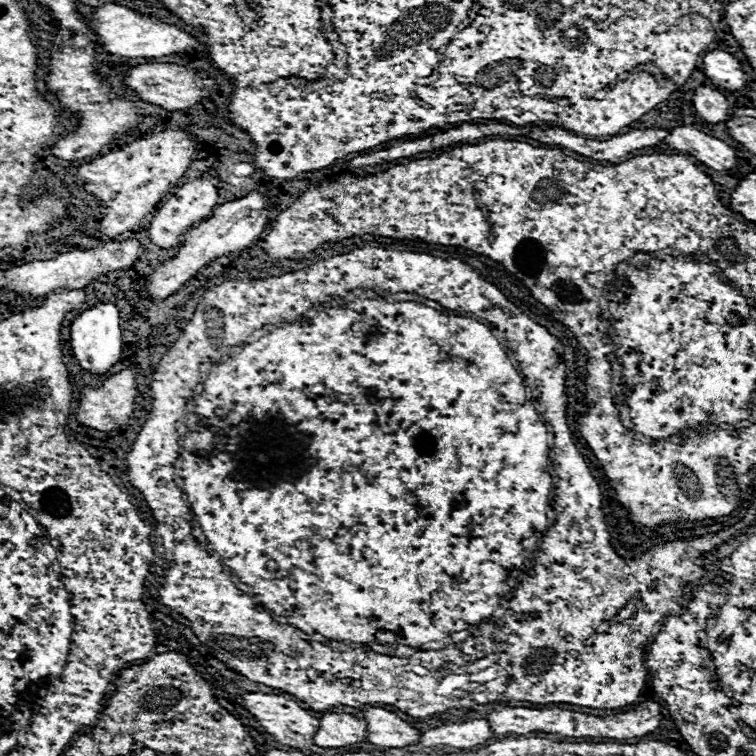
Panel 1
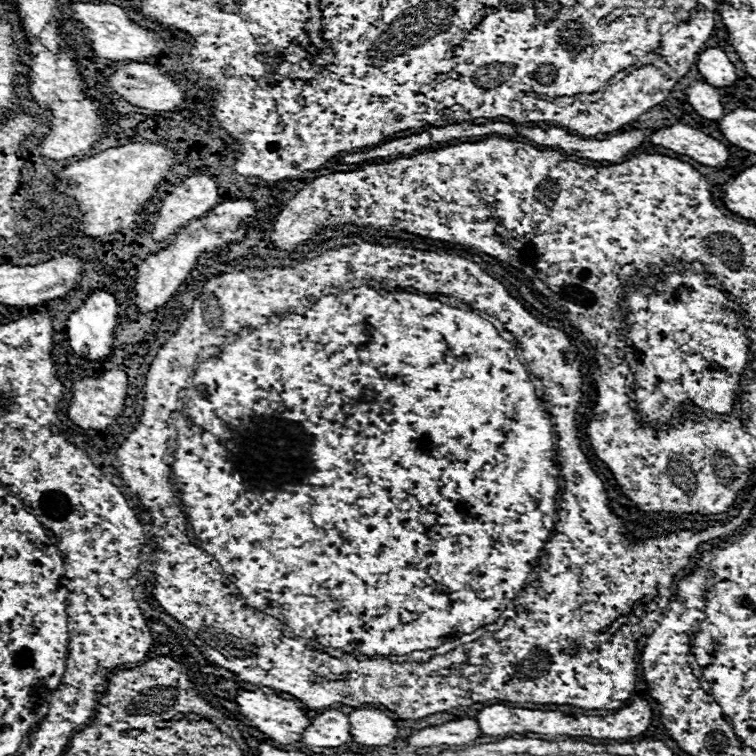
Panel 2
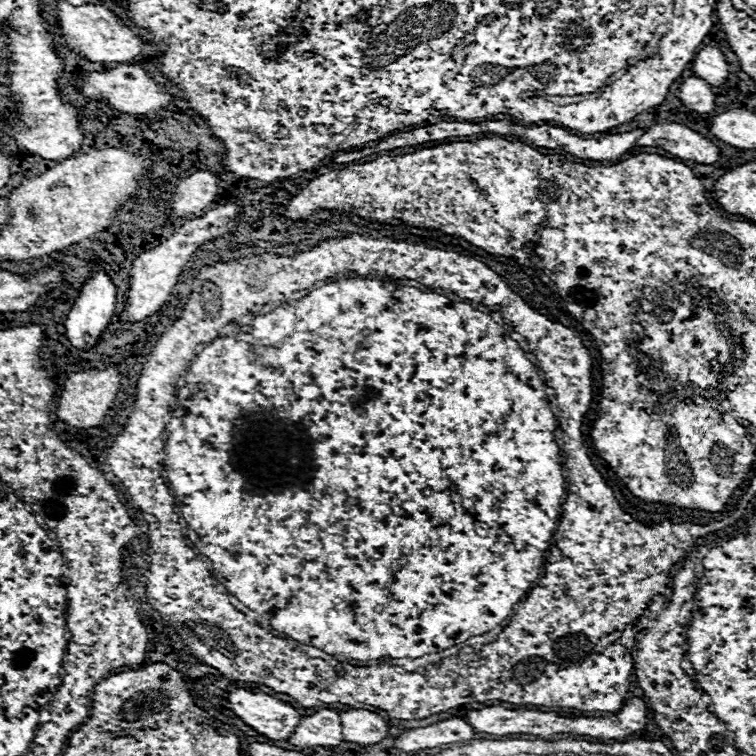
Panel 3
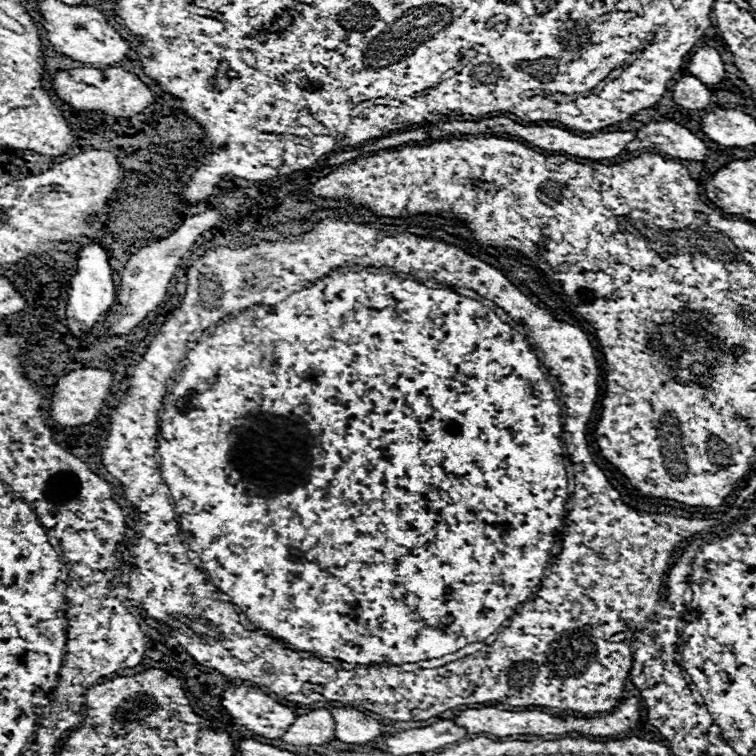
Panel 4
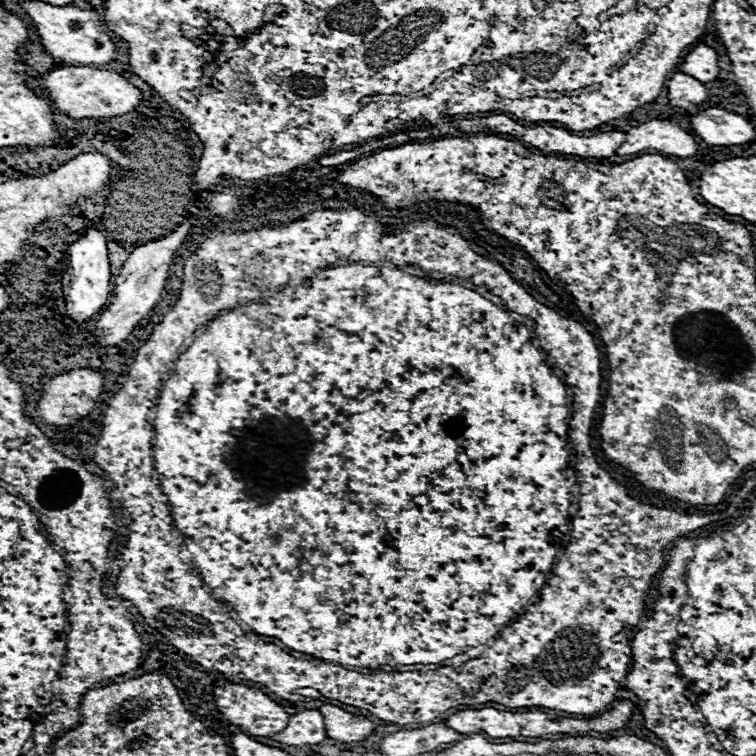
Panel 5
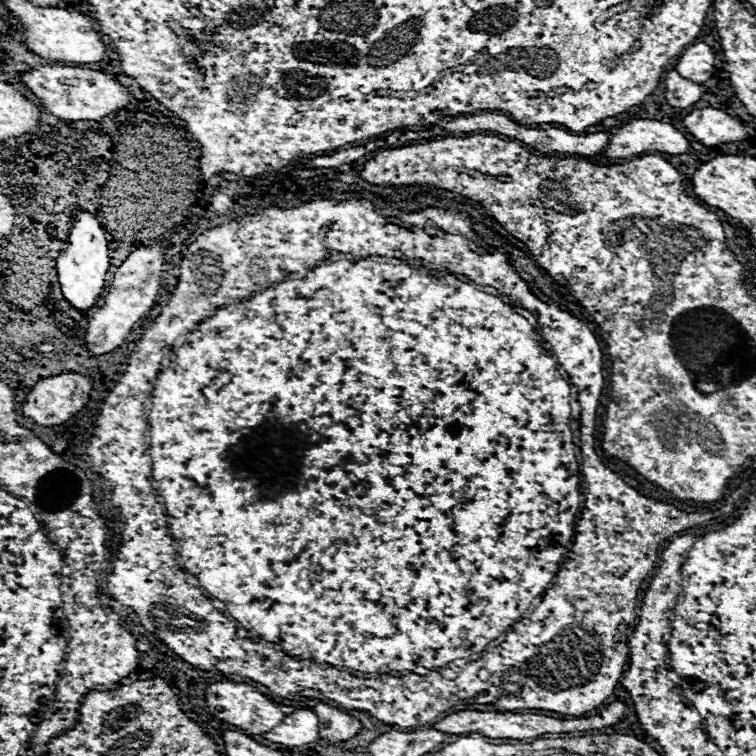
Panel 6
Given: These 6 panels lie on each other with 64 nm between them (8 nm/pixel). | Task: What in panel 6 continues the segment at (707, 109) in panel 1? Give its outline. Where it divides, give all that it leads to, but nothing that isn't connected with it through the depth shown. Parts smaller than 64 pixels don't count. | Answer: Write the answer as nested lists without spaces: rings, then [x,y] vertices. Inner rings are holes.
[[[670,70],[664,76],[664,86],[666,86],[666,100],[674,108],[688,108],[702,98],[700,84],[682,78],[676,70]]]

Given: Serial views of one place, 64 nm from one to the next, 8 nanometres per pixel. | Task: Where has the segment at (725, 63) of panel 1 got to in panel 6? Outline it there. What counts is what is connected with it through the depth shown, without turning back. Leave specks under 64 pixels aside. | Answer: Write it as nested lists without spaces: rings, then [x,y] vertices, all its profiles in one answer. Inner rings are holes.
[[[698,42],[690,48],[686,48],[686,52],[678,58],[678,64],[674,68],[680,76],[692,80],[692,82],[706,82],[714,76],[714,52],[710,46]]]

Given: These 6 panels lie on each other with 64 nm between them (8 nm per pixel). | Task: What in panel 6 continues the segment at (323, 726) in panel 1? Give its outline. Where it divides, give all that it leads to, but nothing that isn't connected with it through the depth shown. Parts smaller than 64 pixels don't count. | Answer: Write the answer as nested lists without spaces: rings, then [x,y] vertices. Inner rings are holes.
[[[296,710],[288,714],[280,726],[266,732],[264,738],[284,746],[304,746],[320,740],[318,716],[312,710]]]

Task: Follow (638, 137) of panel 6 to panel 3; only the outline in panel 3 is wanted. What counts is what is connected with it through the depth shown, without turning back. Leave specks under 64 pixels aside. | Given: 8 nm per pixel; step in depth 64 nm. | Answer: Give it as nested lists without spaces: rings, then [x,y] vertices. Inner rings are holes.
[[[676,122],[654,124],[640,136],[636,144],[662,148],[682,160],[694,160],[698,164],[716,164],[722,156],[720,148],[712,140]]]

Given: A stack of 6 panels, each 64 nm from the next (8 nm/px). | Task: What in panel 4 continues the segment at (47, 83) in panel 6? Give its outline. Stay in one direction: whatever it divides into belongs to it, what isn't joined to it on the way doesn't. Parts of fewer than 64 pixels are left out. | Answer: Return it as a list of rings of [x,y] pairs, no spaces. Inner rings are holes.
[[[122,66],[106,68],[106,70],[98,70],[98,68],[64,70],[54,76],[54,88],[58,96],[76,110],[100,110],[100,112],[106,112],[112,116],[124,116],[124,118],[144,112],[144,108],[148,108],[158,100],[158,96],[150,90],[150,86],[146,86],[140,80],[136,72],[130,72]]]

